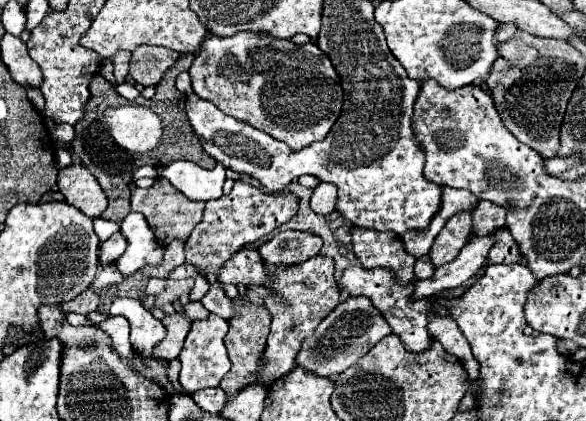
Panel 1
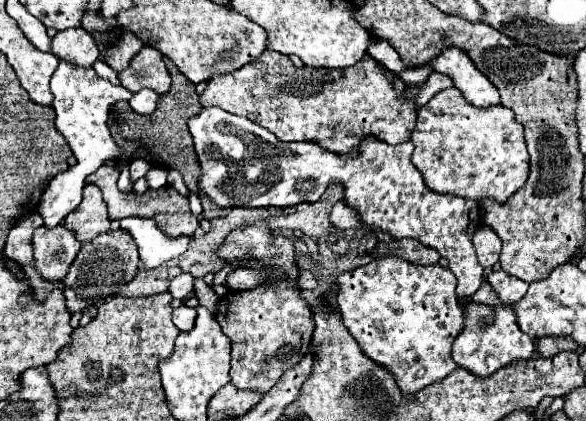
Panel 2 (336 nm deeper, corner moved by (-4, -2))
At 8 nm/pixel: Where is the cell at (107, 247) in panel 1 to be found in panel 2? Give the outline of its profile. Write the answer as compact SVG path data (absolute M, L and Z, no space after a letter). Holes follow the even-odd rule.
M116 229L98 235L94 241L82 243L80 253L76 255L66 279L64 279L64 295L66 295L66 307L70 313L84 311L86 307L94 303L80 303L80 301L92 301L98 297L108 297L118 291L120 285L128 283L136 271L138 271L138 249L134 239L128 231Z

